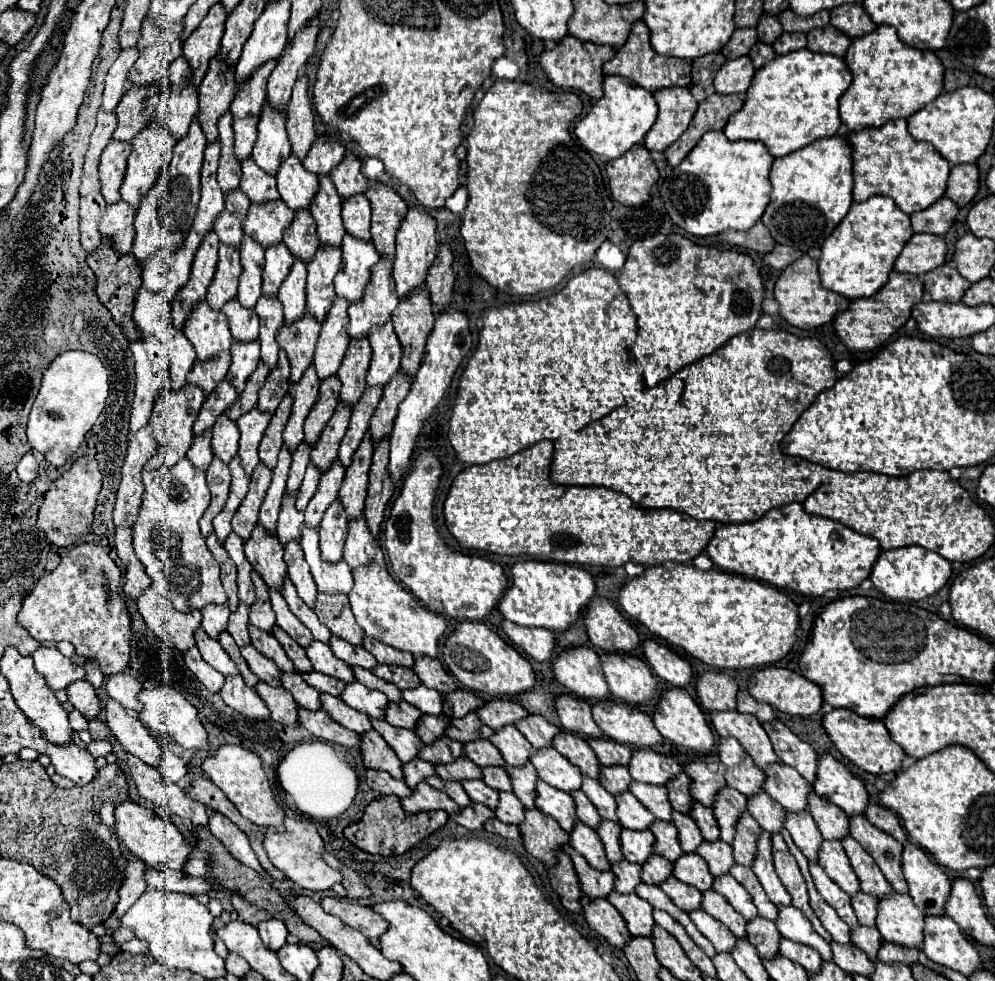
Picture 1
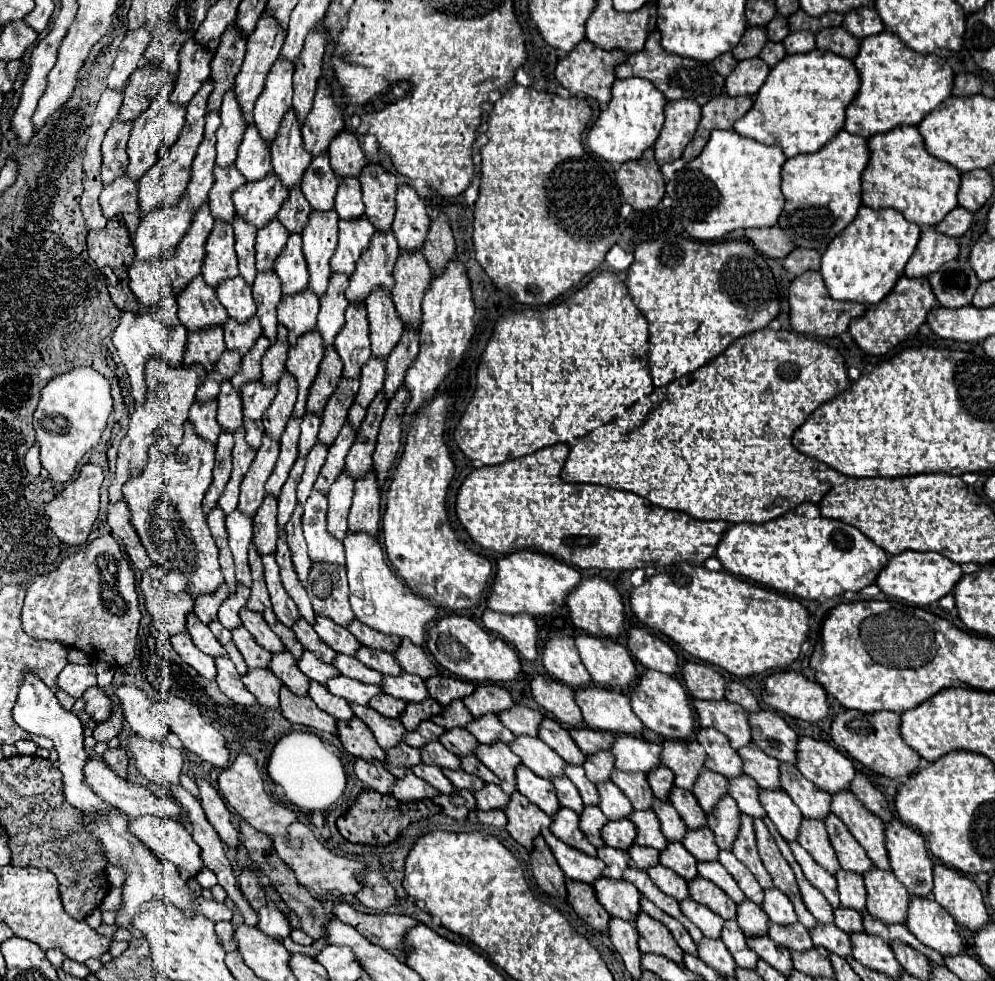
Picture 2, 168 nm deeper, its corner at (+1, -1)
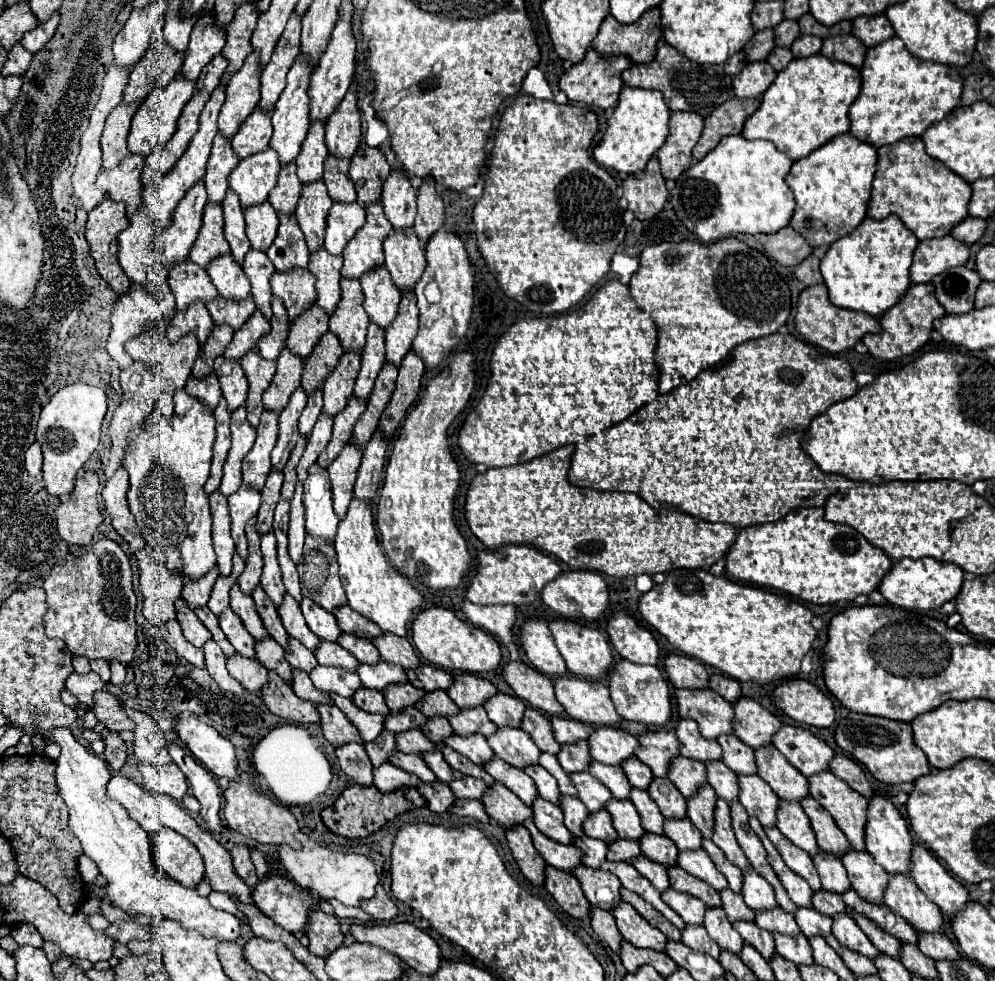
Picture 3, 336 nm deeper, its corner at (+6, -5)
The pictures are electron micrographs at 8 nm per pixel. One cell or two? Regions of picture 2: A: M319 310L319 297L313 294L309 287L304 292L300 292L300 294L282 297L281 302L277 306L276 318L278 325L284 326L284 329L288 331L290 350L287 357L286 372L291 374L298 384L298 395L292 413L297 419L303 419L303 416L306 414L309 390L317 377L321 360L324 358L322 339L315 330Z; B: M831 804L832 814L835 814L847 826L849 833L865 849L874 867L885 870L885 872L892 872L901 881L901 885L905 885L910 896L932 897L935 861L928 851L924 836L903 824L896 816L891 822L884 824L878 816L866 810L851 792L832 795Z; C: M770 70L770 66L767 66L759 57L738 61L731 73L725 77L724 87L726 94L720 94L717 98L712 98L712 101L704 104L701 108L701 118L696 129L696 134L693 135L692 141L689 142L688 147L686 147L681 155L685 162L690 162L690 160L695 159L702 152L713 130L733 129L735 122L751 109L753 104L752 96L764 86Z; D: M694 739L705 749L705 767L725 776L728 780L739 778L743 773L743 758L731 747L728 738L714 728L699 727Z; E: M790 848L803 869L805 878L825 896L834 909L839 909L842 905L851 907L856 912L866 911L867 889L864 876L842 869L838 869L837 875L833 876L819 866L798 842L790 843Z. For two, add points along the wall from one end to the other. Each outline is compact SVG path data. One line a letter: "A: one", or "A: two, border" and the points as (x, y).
A: two, border (314, 330), (305, 333), (290, 347)
B: two, border (885, 824), (885, 849), (892, 871)
C: two, border (726, 94), (731, 96), (749, 95), (751, 97)
D: one
E: two, border (835, 876), (837, 896), (841, 904)

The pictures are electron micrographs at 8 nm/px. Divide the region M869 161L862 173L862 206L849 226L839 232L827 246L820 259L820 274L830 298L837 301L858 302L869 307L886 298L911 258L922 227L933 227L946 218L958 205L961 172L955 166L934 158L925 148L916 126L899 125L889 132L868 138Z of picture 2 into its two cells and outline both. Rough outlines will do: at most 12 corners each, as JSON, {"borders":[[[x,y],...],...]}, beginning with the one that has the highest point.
{"borders":[[[916,126],[868,138],[862,205],[933,227],[958,205],[961,172]],[[860,206],[820,259],[830,298],[886,298],[922,227]]]}

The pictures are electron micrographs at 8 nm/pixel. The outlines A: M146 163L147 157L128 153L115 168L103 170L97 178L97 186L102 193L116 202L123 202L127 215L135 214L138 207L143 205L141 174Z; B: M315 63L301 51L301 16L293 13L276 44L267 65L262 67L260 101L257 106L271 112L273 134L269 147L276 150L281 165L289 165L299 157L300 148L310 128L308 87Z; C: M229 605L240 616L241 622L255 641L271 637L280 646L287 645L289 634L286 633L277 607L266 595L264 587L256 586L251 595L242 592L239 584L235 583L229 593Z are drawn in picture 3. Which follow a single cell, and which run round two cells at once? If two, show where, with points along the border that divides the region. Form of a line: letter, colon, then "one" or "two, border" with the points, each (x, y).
A: one
B: two, border (301, 51), (295, 57), (286, 74), (286, 83), (272, 106), (271, 112)
C: two, border (251, 595), (256, 612), (269, 636)

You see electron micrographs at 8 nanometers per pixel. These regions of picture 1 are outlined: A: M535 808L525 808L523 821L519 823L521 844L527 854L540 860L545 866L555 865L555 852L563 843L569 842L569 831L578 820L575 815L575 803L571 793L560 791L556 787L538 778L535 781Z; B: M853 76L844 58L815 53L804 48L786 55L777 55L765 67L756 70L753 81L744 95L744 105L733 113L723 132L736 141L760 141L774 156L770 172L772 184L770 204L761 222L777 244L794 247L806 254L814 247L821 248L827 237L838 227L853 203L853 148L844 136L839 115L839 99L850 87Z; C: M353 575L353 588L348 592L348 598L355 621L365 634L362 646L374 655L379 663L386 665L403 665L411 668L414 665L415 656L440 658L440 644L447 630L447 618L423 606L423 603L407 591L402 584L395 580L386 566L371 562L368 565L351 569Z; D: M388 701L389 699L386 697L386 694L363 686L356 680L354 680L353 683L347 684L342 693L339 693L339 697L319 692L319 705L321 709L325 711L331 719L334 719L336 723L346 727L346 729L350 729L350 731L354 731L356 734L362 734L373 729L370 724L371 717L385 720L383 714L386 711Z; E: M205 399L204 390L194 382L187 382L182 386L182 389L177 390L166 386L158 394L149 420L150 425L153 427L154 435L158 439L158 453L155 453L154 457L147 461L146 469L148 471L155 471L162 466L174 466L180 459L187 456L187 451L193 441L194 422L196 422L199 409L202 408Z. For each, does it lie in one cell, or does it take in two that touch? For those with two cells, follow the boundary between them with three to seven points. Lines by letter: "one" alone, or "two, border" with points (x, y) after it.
A: two, border (535, 808), (537, 807), (549, 814), (568, 833)
B: two, border (841, 133), (818, 138), (805, 146), (775, 158)
C: two, border (365, 635), (373, 636), (391, 646), (409, 651), (415, 655)
D: two, border (338, 697), (353, 708), (363, 712), (369, 718)
E: one

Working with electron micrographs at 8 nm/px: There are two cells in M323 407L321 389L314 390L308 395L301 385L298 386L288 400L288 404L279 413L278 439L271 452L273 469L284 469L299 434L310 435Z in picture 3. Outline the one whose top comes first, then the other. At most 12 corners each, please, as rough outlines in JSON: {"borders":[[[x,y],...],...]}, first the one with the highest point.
{"borders":[[[298,386],[279,413],[271,452],[283,470],[299,436],[298,421],[308,394]],[[321,389],[308,395],[298,421],[299,434],[310,435],[322,413]]]}

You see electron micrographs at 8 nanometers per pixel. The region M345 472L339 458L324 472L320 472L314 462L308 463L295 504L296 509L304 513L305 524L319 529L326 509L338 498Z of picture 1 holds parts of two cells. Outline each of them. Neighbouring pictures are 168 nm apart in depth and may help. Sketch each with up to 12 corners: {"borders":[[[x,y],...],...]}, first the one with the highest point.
{"borders":[[[339,458],[321,472],[303,511],[305,524],[319,529],[338,498],[345,472]],[[309,462],[298,488],[295,507],[305,511],[314,496],[321,472]]]}

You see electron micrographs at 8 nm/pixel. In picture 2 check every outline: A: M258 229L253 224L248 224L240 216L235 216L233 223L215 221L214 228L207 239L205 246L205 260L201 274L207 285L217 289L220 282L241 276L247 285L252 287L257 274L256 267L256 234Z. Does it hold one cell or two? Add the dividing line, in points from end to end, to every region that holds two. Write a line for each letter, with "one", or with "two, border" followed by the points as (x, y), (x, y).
A: two, border (232, 223), (234, 252), (237, 258), (237, 270), (240, 275)

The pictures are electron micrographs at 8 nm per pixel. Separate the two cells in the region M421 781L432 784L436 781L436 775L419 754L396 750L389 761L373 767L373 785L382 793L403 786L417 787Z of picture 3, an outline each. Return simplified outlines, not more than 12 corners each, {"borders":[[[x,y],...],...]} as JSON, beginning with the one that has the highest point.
{"borders":[[[396,750],[389,762],[432,784],[436,775],[419,754]],[[389,761],[373,767],[373,785],[382,793],[417,787],[418,776]]]}

